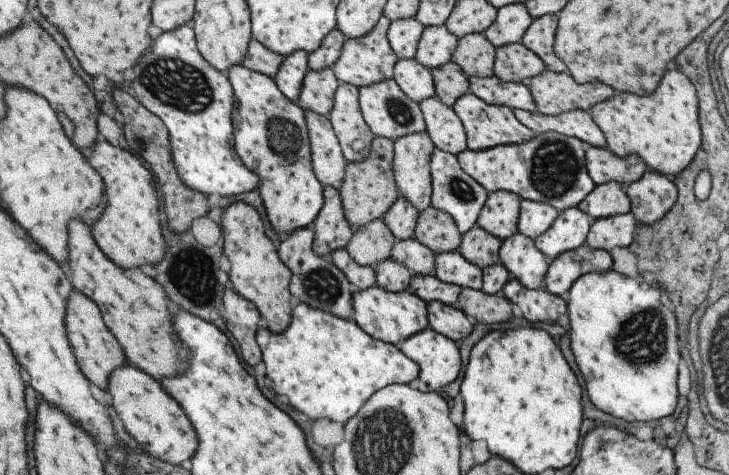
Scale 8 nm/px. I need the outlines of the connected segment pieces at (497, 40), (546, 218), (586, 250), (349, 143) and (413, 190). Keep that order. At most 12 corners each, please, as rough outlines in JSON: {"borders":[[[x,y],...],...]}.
{"borders":[[[525,3],[497,9],[484,36],[495,48],[517,43],[532,21]],[[530,199],[519,206],[517,230],[535,239],[560,211]],[[584,244],[550,261],[543,287],[562,296],[583,274],[612,268]],[[339,83],[328,117],[346,162],[366,159],[376,136],[359,88]],[[426,130],[394,142],[399,194],[421,213],[431,206]]]}

